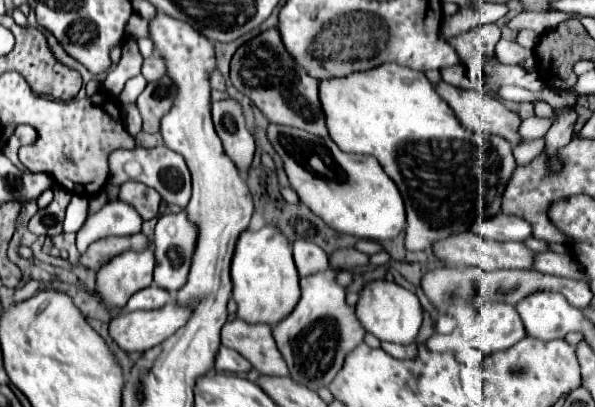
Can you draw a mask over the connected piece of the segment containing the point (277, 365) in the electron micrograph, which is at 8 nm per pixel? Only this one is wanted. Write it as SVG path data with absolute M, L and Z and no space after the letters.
M239 318L227 321L221 328L221 344L245 356L255 370L267 376L289 376L289 368L281 358L271 326L249 324Z

